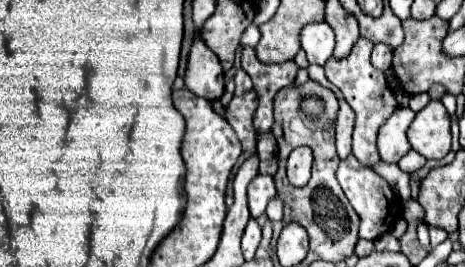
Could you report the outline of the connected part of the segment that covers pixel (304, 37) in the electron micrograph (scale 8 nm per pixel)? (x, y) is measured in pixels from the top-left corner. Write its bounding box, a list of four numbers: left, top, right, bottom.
[300,22,334,66]

